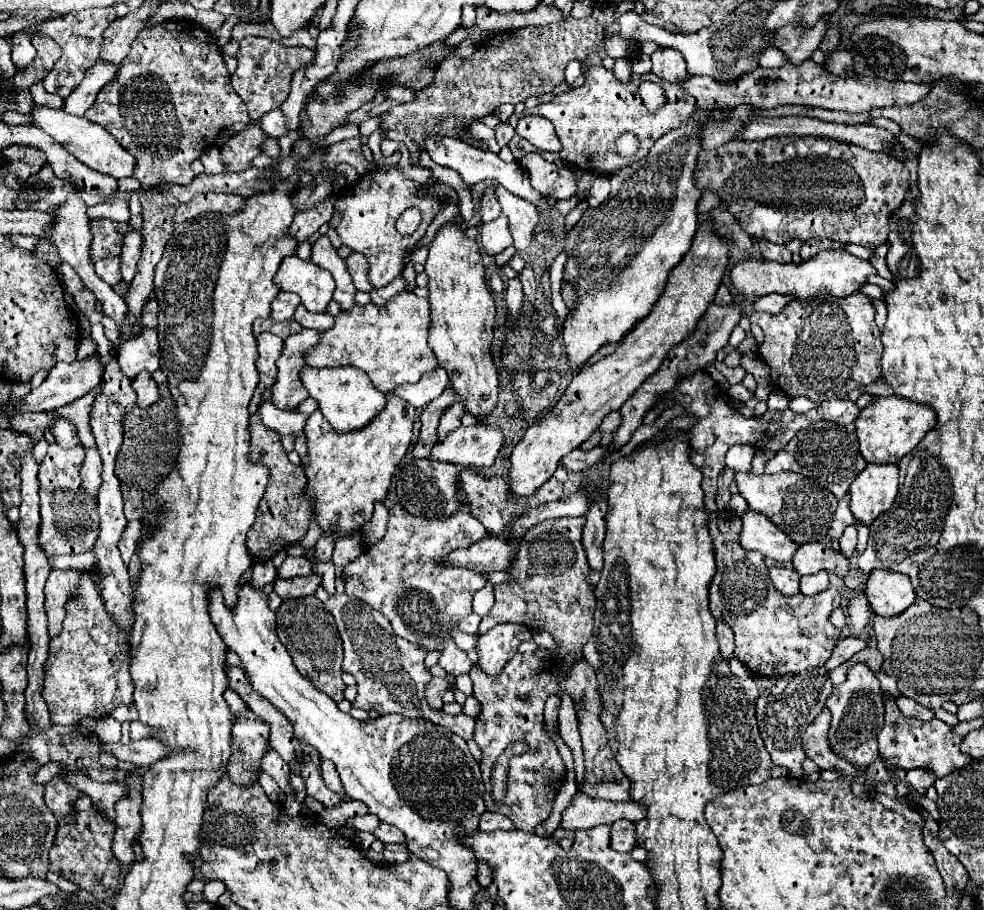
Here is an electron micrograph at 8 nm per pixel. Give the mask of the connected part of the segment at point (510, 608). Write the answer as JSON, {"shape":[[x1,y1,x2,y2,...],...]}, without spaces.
{"shape":[[561,517,535,525,521,539,521,547,509,581,495,585,495,605,483,617,479,635,487,633,499,623,519,623,529,629,545,629,559,645,559,655,565,665,581,659,581,649,593,631,595,595,587,581,589,563,581,545,585,517]]}

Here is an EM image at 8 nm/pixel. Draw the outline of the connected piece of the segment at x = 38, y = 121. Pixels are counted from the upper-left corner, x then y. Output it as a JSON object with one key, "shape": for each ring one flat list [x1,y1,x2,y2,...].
{"shape":[[33,103,31,111,31,125,43,129,47,135,51,135,57,143,61,143,73,157,77,157,81,163,85,163,87,167,111,175,115,179,121,177,131,177,133,169,135,169,135,159,133,155,129,155,101,125,87,121,85,117,75,117,65,113,63,109,53,109,53,107,39,107,37,103]]}

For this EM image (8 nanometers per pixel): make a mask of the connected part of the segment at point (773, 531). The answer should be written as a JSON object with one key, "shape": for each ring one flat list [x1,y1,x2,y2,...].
{"shape":[[747,511,741,515,743,531,741,531,741,545,747,551,759,551,765,557,771,557,779,563,791,563,793,553,799,549,795,541,791,541,781,529,777,529,769,517,761,513]]}

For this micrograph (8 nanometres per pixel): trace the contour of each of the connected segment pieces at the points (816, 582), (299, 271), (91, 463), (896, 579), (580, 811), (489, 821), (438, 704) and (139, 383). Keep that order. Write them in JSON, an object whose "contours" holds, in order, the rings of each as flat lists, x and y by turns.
{"contours":[[[825,571,801,577,801,593,803,595,817,595,817,593,825,591,827,585,829,585,829,579,827,579]],[[289,255,281,261,273,283,281,291,297,293,311,313,323,313,335,291,335,281,325,269,311,261,303,261,297,255]],[[85,447,85,461,81,467,81,477,83,477,83,487,87,493,97,495,97,489,101,485,101,457,97,449]],[[877,569,869,575,865,595,873,611,883,617,899,615,915,601,915,591,909,577,887,569]],[[577,793,571,801,571,805,563,811,561,827,573,831,573,829,591,829,595,825,613,825,619,819,629,819,629,821,639,821,647,813,645,805,637,801,627,801,627,803,617,803,617,801,607,801,607,799,597,799,589,797,585,793]],[[485,811,481,815,481,821,479,821,479,829,481,831,495,831,495,829,513,829,513,823,509,821,509,817,501,815,501,813,491,813,491,811]],[[433,677,429,685,425,687,425,697,431,705,431,709,441,709,443,707,443,695,447,689,451,689,455,683,455,677]],[[141,371,133,379,133,389,137,393,137,407,141,407,141,409,147,409,159,397,159,385,151,377,151,373,145,373,145,371]]]}

